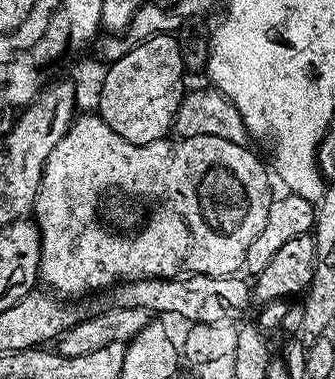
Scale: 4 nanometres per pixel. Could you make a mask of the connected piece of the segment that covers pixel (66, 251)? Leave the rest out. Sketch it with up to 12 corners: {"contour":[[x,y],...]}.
{"contour":[[100,115],[31,210],[54,294],[232,277],[271,173],[219,135]]}

